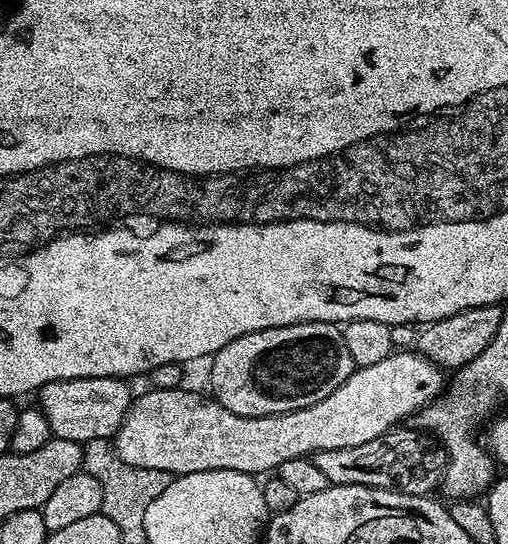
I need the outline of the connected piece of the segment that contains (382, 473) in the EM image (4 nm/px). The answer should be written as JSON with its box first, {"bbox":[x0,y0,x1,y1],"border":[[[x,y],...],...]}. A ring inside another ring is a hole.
{"bbox":[311,425,449,495],"border":[[[409,425],[387,432],[382,439],[351,445],[347,449],[323,449],[311,456],[315,466],[326,475],[330,485],[363,485],[382,487],[408,495],[429,495],[436,492],[449,468],[449,452],[432,434]]]}

